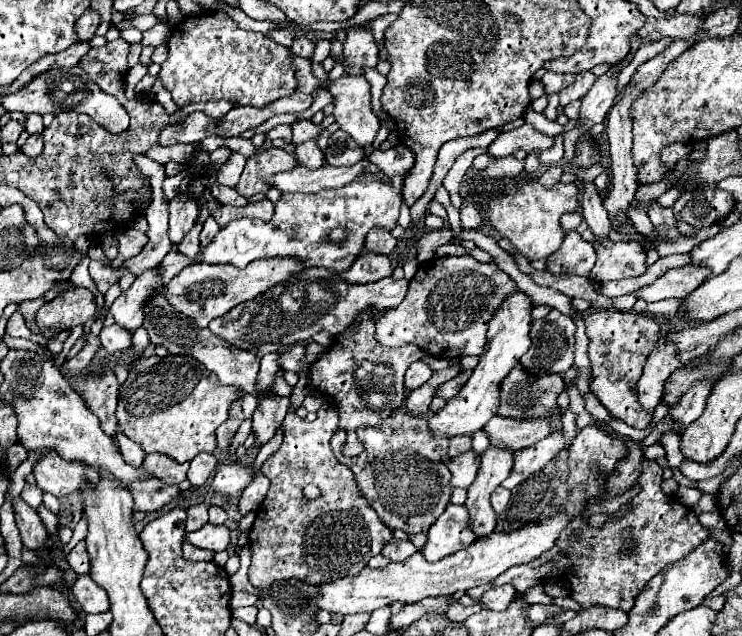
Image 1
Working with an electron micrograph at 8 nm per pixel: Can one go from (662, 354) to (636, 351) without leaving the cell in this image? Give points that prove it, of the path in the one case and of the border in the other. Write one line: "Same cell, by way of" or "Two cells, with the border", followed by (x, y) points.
Two cells, with the border (653, 413), (645, 411), (639, 405), (636, 390), (637, 381), (640, 379), (640, 374), (644, 369), (647, 357), (658, 345), (661, 338), (660, 325)

